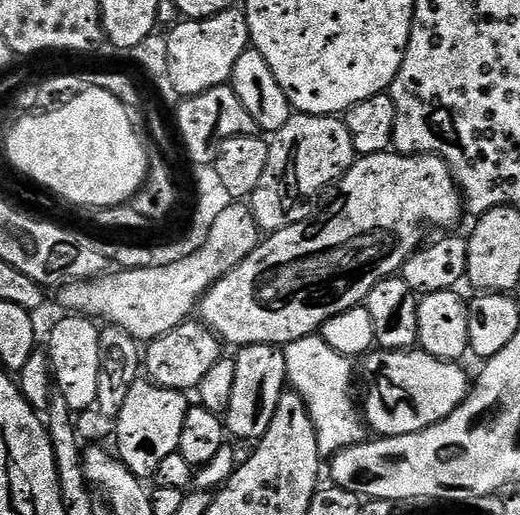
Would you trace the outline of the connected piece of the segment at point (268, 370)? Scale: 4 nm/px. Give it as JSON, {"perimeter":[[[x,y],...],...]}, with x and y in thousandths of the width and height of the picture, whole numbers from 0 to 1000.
{"perimeter":[[[469,668],[450,693],[452,732],[448,734],[448,773],[433,802],[433,831],[460,854],[494,858],[517,835],[525,804],[533,804],[533,781],[554,751],[552,713],[544,676],[527,668]]]}

